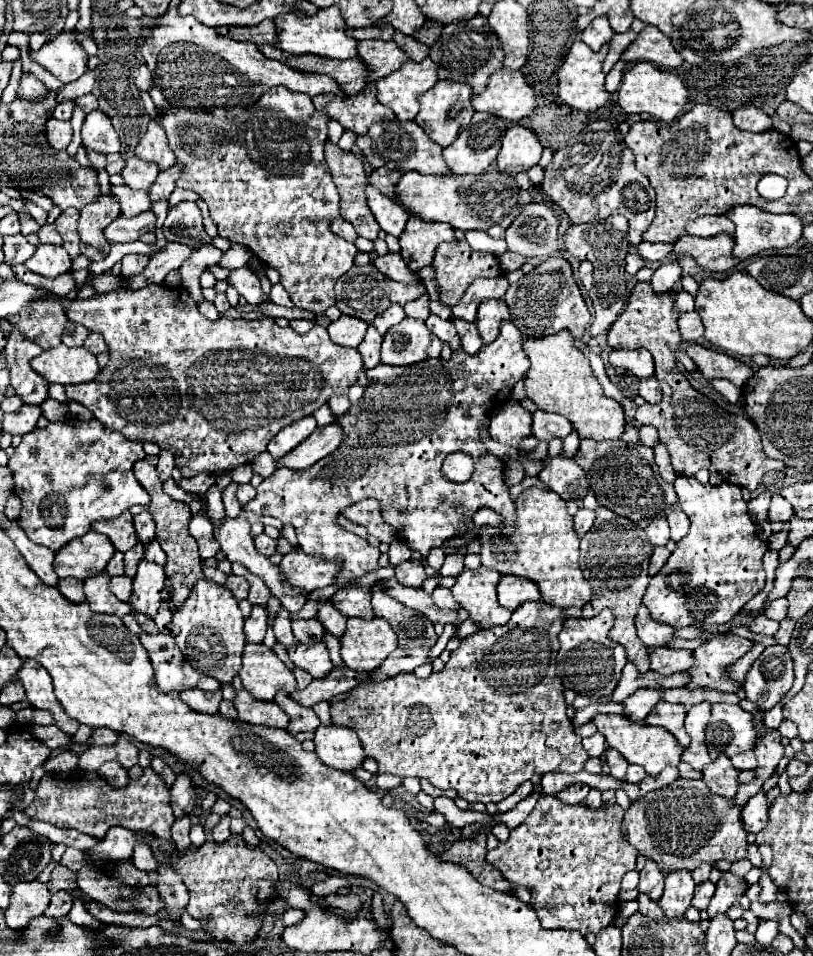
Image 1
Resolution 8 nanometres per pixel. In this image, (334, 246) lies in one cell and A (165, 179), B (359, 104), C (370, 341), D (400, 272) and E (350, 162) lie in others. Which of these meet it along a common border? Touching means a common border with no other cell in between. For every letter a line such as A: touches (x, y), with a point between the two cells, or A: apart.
A: touches (180, 173)
B: touches (319, 110)
C: apart
D: apart
E: touches (332, 178)

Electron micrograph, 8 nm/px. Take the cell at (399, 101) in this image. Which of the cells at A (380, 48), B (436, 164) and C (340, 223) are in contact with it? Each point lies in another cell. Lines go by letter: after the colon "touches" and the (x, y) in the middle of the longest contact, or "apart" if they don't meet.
A: touches (391, 72)
B: touches (404, 120)
C: apart

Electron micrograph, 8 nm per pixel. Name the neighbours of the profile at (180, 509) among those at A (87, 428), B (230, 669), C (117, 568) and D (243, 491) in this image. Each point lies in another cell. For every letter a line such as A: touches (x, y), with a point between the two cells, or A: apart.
A: touches (139, 481)
B: touches (190, 594)
C: apart
D: apart

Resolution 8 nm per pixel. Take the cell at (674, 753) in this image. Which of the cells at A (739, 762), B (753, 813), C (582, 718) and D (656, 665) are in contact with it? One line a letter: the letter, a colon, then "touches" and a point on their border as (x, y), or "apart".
A: apart
B: apart
C: touches (606, 714)
D: apart

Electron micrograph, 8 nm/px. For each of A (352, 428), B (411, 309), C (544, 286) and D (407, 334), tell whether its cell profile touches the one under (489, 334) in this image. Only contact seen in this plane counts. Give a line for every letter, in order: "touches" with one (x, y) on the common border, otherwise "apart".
A: touches (499, 332)
B: apart
C: touches (507, 308)
D: apart

